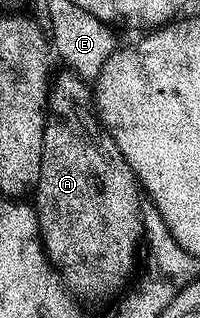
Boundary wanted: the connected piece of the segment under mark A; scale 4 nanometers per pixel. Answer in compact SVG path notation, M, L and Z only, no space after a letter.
M64 70L60 76L55 77L48 94L47 120L44 126L44 141L42 142L42 170L40 180L36 183L34 193L34 207L38 226L40 227L40 243L44 246L44 254L48 257L49 264L62 277L67 291L73 297L81 296L84 300L108 300L115 292L120 292L124 288L124 283L132 276L132 271L136 268L136 255L141 255L142 241L145 239L144 214L142 211L142 189L140 181L136 179L134 170L126 162L126 158L118 150L118 146L112 141L111 134L104 129L103 124L93 115L94 92L89 81L79 78L71 70Z

